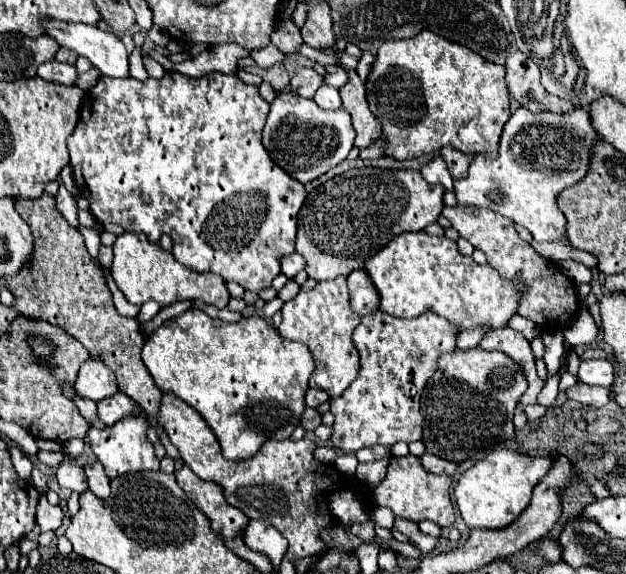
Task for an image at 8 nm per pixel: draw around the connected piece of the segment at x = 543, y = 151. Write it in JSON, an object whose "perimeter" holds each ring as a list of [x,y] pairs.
{"perimeter":[[[519,107],[505,123],[497,159],[475,155],[465,179],[455,179],[455,195],[461,205],[491,209],[525,227],[535,241],[567,241],[567,219],[557,207],[557,195],[577,185],[589,169],[591,147],[601,137],[583,107],[569,113],[533,113]]]}

